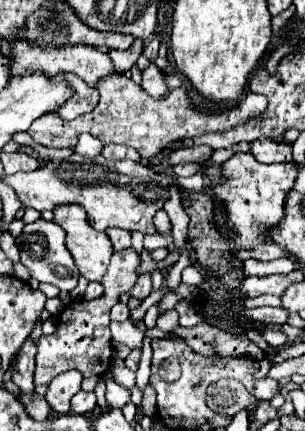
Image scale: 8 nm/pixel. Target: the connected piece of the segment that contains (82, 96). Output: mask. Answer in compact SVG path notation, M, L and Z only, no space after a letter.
M59 74L57 78L65 78L65 82L73 86L73 98L69 98L69 102L65 102L65 106L61 106L61 110L57 110L55 114L65 120L73 120L95 108L95 104L99 102L99 92L93 90L85 80L77 78L75 74Z

